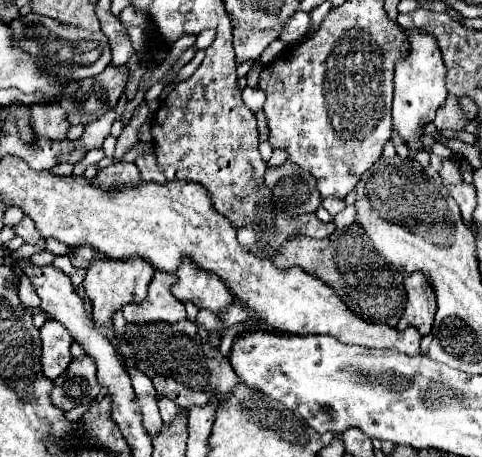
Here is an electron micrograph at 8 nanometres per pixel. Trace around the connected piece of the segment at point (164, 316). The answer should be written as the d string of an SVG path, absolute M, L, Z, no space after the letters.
M154 274L146 302L130 304L122 308L128 322L178 322L186 318L184 304L170 294L170 286L176 282L174 274Z

